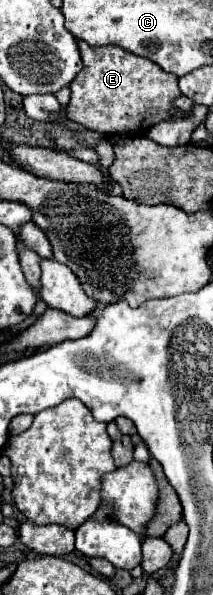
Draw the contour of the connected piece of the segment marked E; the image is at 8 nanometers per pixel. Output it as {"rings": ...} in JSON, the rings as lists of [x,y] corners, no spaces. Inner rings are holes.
{"rings":[[[78,42],[84,68],[70,84],[70,102],[68,102],[68,118],[88,130],[100,132],[100,134],[146,134],[152,124],[158,124],[162,120],[176,120],[180,116],[188,116],[188,112],[182,112],[174,106],[174,100],[182,96],[178,88],[178,78],[170,72],[164,72],[148,58],[140,58],[136,54],[130,54],[118,46],[90,46],[86,42]]]}

